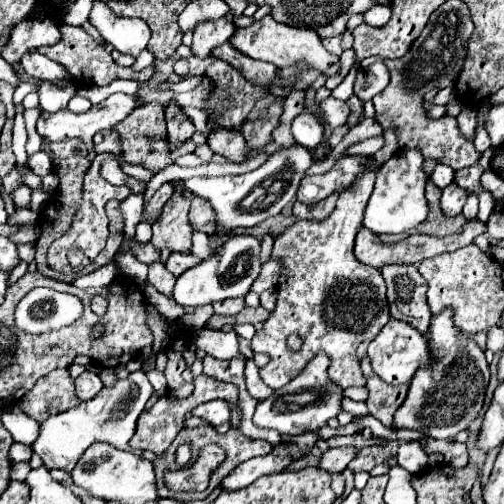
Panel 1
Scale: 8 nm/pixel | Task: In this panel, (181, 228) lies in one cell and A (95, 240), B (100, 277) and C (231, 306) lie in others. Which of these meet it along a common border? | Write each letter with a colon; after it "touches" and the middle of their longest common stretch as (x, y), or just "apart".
A: apart
B: apart
C: apart

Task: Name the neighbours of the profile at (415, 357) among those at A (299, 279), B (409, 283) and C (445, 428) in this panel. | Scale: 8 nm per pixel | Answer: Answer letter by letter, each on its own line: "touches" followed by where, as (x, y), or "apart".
A: touches (381, 328)
B: touches (410, 325)
C: touches (424, 365)

